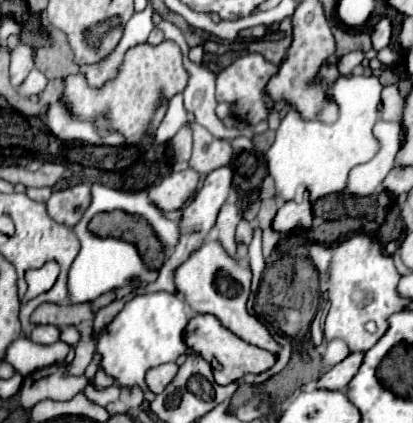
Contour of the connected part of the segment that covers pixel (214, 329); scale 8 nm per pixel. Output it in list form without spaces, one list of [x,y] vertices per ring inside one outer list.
[[[196,315],[194,319],[190,319],[188,325],[184,327],[184,343],[188,349],[200,353],[212,365],[214,379],[220,385],[228,385],[232,381],[238,381],[246,373],[258,375],[258,373],[270,369],[276,361],[274,353],[268,353],[264,349],[256,349],[254,345],[240,341],[240,337],[236,337],[232,331],[224,329],[224,325],[220,325],[220,321],[216,321],[216,317],[212,317],[212,315]]]

